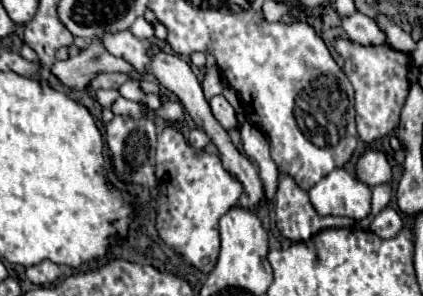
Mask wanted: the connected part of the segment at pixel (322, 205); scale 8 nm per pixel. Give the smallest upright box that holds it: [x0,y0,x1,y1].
[309,168,371,220]

